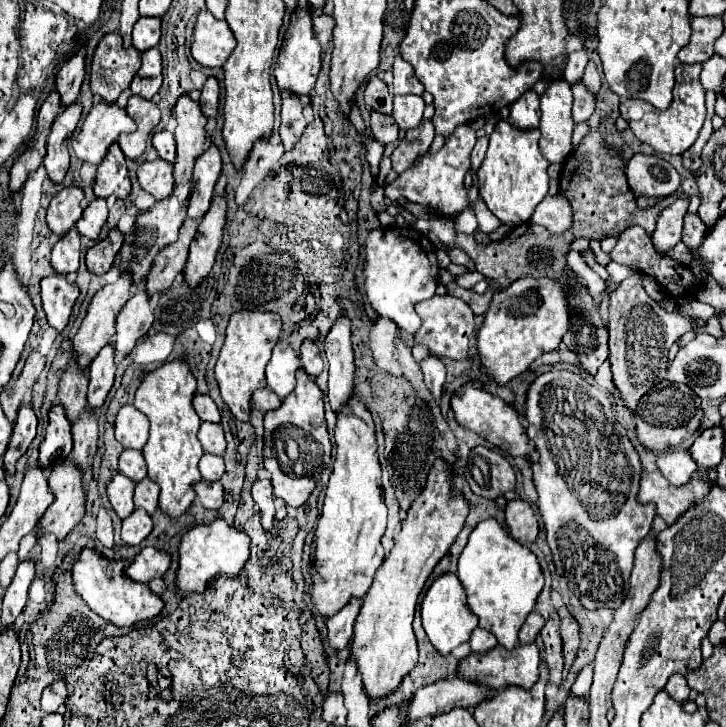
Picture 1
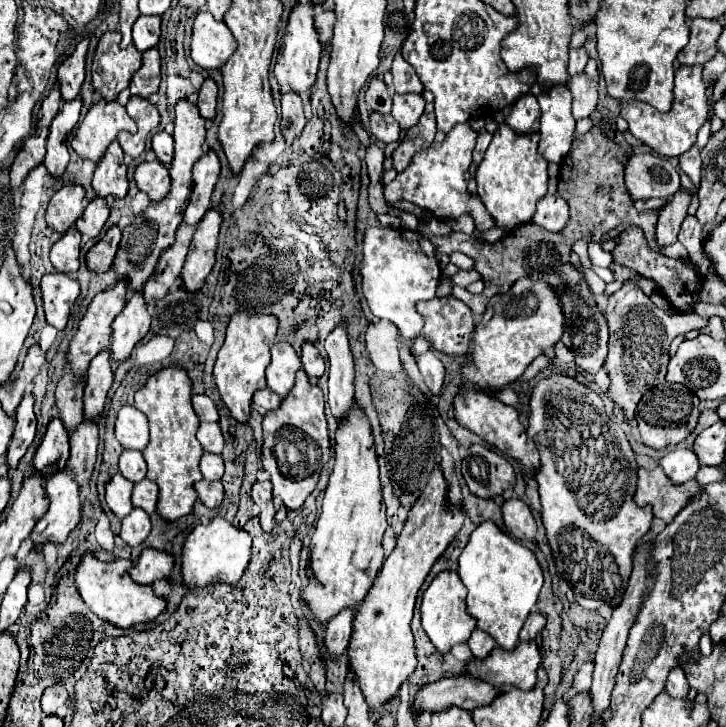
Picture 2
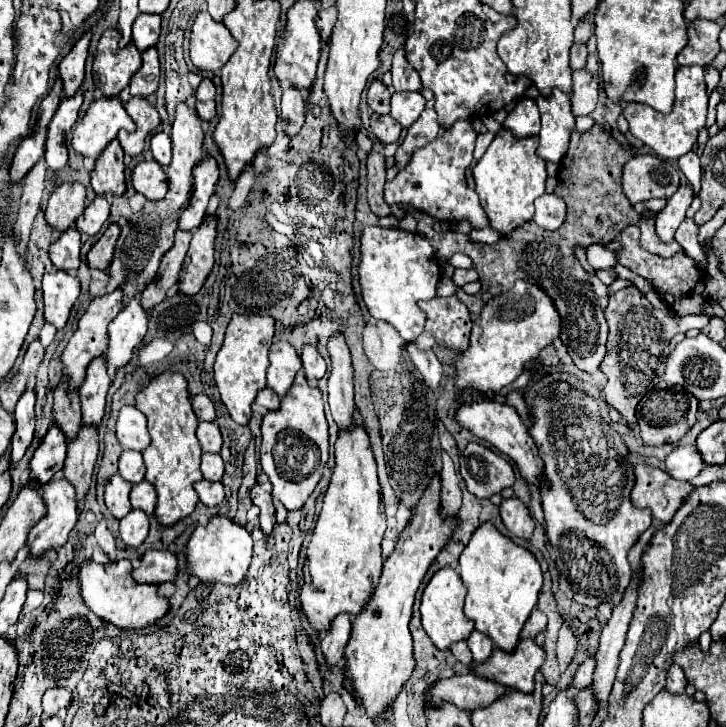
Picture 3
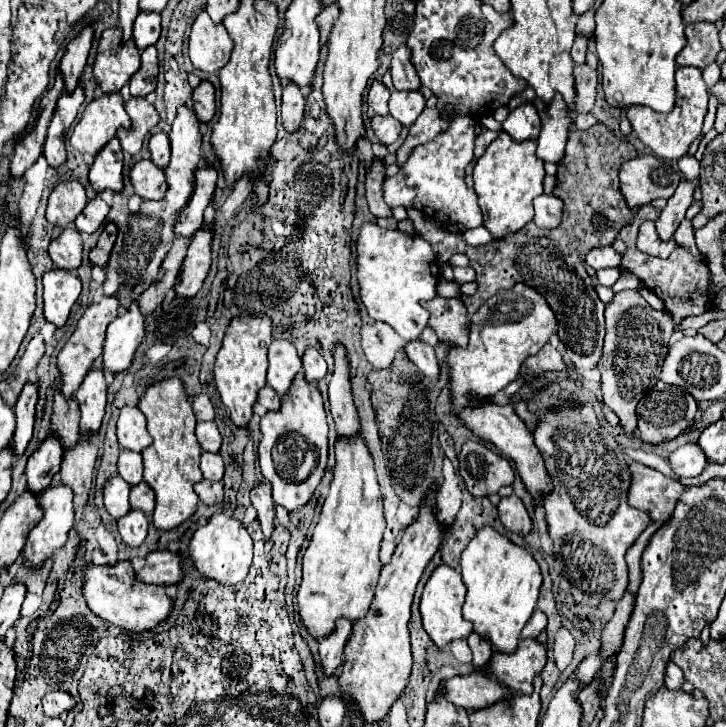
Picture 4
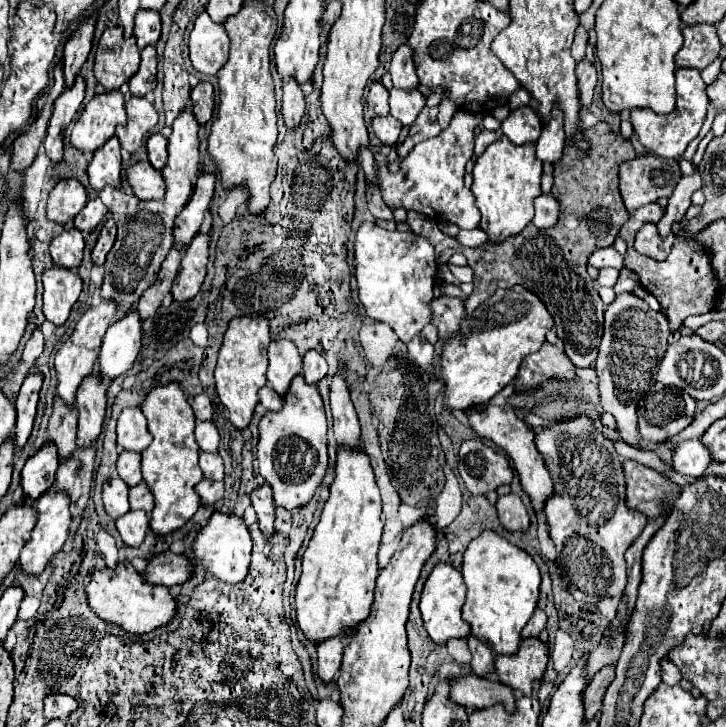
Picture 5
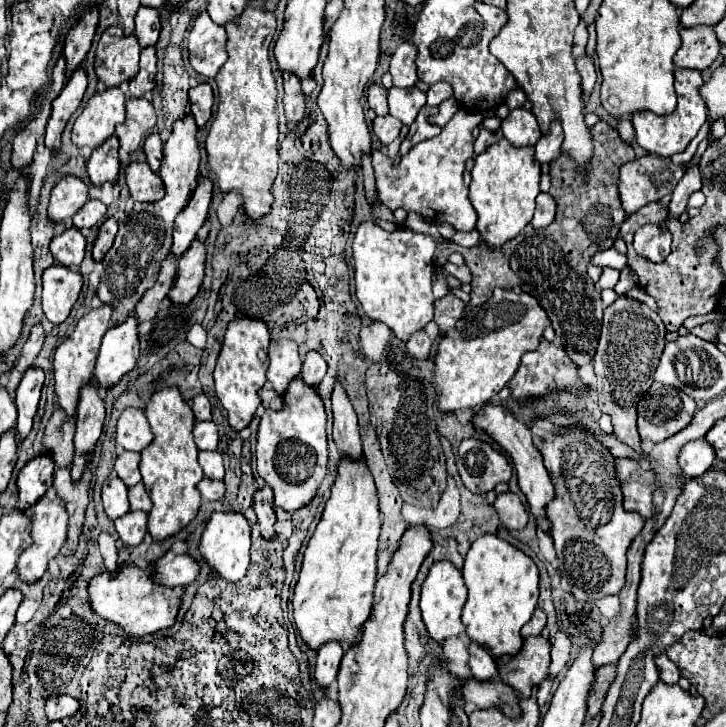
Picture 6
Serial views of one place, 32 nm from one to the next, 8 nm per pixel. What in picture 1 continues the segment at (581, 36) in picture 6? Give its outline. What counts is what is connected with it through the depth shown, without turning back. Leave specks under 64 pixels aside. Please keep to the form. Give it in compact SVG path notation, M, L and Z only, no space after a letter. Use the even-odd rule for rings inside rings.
M578 50L578 52L572 52L568 56L568 64L566 64L566 82L572 84L572 80L580 80L580 76L584 76L584 68L586 68L586 62L588 62L588 54L586 50Z

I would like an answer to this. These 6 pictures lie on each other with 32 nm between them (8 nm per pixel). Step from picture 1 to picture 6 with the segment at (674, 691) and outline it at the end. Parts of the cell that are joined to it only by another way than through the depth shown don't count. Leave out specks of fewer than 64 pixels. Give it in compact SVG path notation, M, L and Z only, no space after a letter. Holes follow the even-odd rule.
M660 652L654 656L656 658L656 668L660 672L660 678L668 684L676 684L678 678L680 678L680 672L678 672L678 666L666 656L666 652Z

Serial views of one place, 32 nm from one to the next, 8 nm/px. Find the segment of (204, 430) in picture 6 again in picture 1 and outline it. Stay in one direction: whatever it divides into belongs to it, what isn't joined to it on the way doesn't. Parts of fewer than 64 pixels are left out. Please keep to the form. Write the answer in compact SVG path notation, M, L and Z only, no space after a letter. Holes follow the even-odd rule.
M202 422L200 432L198 432L198 440L200 440L204 452L222 456L224 450L226 450L226 440L224 440L224 432L222 432L222 426L220 424Z

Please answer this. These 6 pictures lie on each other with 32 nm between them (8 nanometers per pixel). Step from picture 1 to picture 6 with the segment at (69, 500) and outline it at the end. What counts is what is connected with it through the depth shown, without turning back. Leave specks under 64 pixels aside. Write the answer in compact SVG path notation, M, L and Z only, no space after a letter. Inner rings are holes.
M54 496L52 498L40 498L32 508L30 508L30 536L32 536L32 546L26 548L18 560L18 566L16 566L16 574L22 582L38 582L44 572L46 572L46 566L52 558L56 558L62 548L64 548L64 542L66 542L66 532L68 532L68 516L64 512L64 506L60 504L60 500L56 500Z

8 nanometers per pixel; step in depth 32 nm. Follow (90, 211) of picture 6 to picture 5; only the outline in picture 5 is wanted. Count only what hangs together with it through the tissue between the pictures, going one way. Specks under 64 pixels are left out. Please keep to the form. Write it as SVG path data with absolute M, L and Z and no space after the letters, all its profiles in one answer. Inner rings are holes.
M94 198L94 200L88 200L88 204L76 214L74 218L74 226L82 232L92 232L106 216L108 208L102 204L100 198Z

